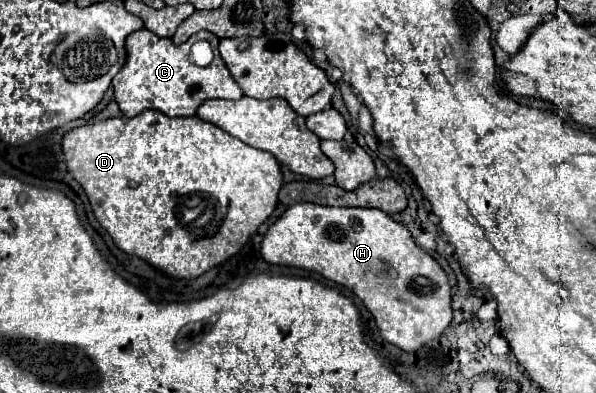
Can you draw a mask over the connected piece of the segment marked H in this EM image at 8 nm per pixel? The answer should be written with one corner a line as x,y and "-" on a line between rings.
295,204
263,236
261,256
271,264
319,272
353,290
373,314
381,336
405,352
439,338
451,324
451,286
445,270
413,242
403,224
379,208

